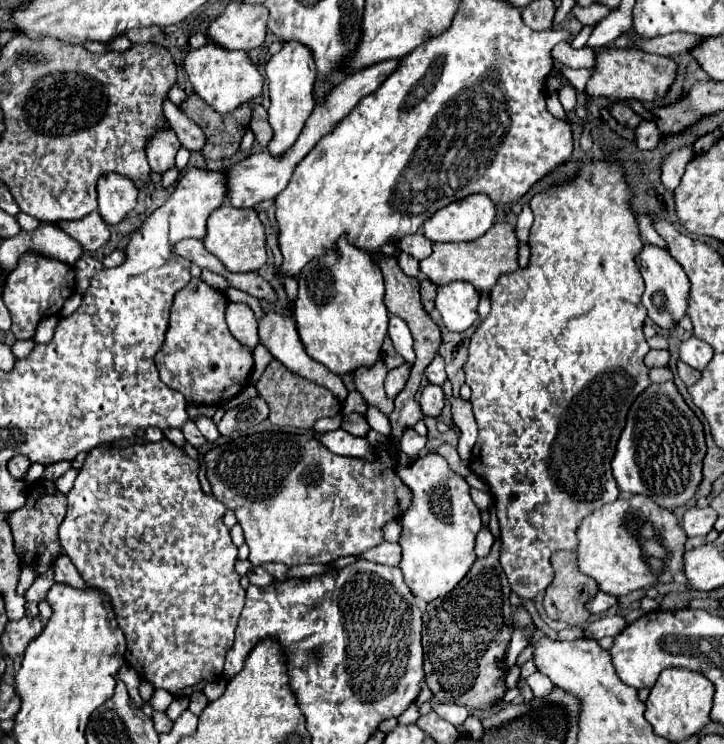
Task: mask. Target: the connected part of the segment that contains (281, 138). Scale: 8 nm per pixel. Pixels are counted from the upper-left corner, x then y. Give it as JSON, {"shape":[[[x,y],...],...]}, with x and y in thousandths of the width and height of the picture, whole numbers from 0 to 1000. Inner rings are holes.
{"shape":[[[392,58],[392,63],[381,74],[376,74],[376,79],[367,85],[367,101],[373,109],[373,136],[376,136],[370,144],[370,155],[373,168],[378,173],[378,187],[373,190],[370,203],[376,208],[390,208],[412,187],[423,160],[434,147],[436,85],[431,79],[431,69],[425,69],[425,63],[420,63],[417,58]]]}

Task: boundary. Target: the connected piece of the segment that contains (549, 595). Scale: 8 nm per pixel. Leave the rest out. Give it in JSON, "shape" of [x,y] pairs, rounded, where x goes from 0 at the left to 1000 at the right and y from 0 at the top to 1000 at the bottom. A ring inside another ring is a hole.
{"shape":[[[771,741],[768,746],[762,746],[760,757],[765,762],[765,778],[757,786],[757,792],[751,794],[754,827],[760,832],[768,832],[768,835],[776,835],[776,837],[785,837],[785,840],[804,840],[815,829],[815,824],[809,821],[807,813],[818,805],[818,800],[823,800],[826,784],[818,776],[809,776],[798,767],[793,741]]]}

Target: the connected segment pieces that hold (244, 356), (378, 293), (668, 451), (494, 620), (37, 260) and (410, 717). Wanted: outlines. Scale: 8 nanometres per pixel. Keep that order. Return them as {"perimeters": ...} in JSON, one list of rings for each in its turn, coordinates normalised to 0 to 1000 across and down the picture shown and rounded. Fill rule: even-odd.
{"perimeters":[[[[265,375],[243,394],[229,458],[215,477],[215,493],[221,509],[240,526],[251,528],[257,542],[307,544],[343,517],[351,493],[348,472],[318,448],[309,431],[312,410],[312,397],[293,388],[279,375]]],[[[472,316],[461,337],[448,337],[442,348],[431,348],[414,364],[406,429],[423,474],[459,501],[472,504],[497,491],[517,491],[536,442],[530,372],[522,353],[517,353],[511,340],[483,329],[478,316]]],[[[928,512],[898,517],[873,542],[862,582],[845,617],[845,638],[862,663],[903,668],[912,681],[931,684],[959,668],[970,644],[970,617],[975,612],[972,579],[964,560],[945,542]]],[[[691,724],[669,751],[657,751],[646,773],[619,800],[586,816],[586,902],[588,921],[608,945],[680,953],[696,923],[696,880],[704,864],[704,786],[691,762]]],[[[39,337],[28,345],[25,359],[11,367],[6,378],[6,391],[3,402],[6,410],[11,413],[17,423],[17,448],[22,456],[44,456],[47,442],[55,434],[58,426],[80,423],[88,405],[105,391],[105,378],[102,378],[102,359],[80,351],[75,345],[61,345],[47,337]],[[88,394],[88,399],[86,399]]],[[[572,942],[572,945],[568,945],[564,953],[550,964],[550,972],[554,974],[566,974],[573,972],[579,964],[579,952],[575,948],[575,942]]]]}

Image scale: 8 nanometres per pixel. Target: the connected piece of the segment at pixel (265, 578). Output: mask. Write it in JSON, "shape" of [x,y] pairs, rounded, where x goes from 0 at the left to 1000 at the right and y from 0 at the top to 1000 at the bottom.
{"shape":[[[345,762],[343,778],[345,778],[348,786],[356,786],[356,789],[367,789],[367,786],[373,786],[378,781],[378,776],[370,767],[365,767],[362,762]]]}

